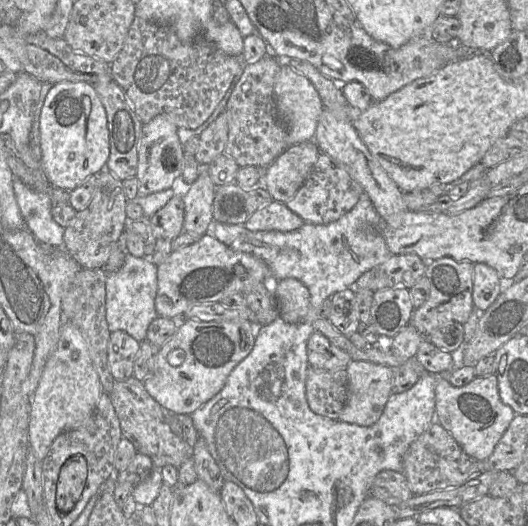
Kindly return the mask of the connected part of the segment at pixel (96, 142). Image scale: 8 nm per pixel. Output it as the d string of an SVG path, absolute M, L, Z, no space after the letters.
M57 82L49 89L40 111L41 169L57 188L71 191L104 168L110 154L106 110L92 85Z

